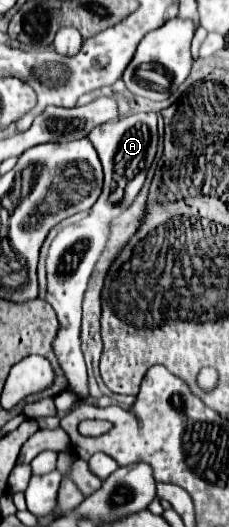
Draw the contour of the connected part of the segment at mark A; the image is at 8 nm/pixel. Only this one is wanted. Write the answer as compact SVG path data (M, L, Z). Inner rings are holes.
M135 113L129 117L123 117L115 123L101 125L93 129L89 135L89 141L99 153L99 159L103 163L105 171L105 185L103 193L97 199L97 203L91 207L89 217L61 229L57 237L53 239L49 253L47 253L47 295L45 301L55 309L57 319L61 323L57 339L53 343L55 355L69 379L69 385L75 389L75 393L81 399L89 397L89 383L87 383L87 367L81 353L81 339L79 339L79 327L81 327L81 301L83 293L87 289L89 277L95 271L95 263L99 261L105 243L111 235L111 223L115 217L119 217L139 195L145 179L147 179L147 167L153 163L157 153L157 113Z

